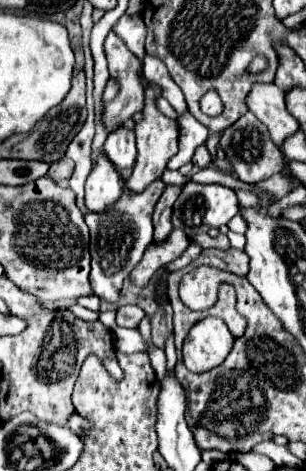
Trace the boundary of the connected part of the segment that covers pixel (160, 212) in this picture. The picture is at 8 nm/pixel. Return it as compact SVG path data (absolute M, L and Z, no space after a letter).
M168 185L166 191L162 193L160 201L156 203L156 209L152 213L152 223L154 223L154 243L160 245L164 243L170 233L174 231L172 225L172 205L180 195L180 185Z

